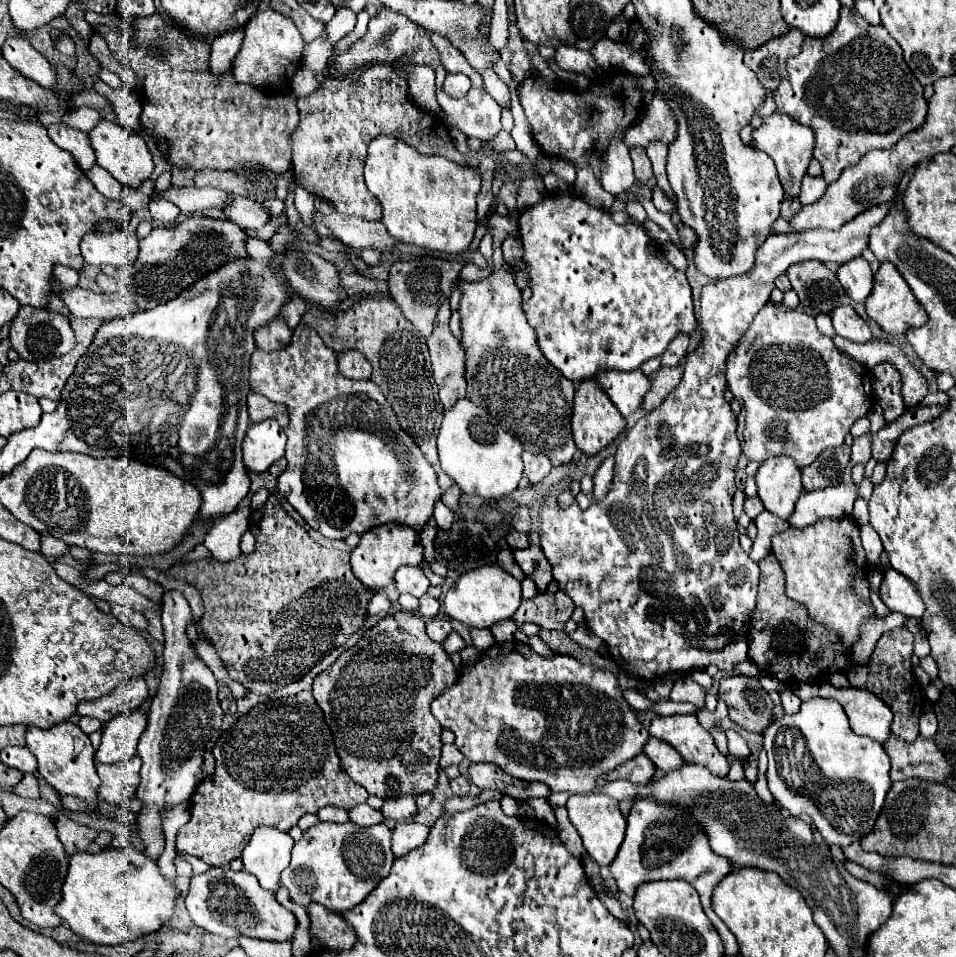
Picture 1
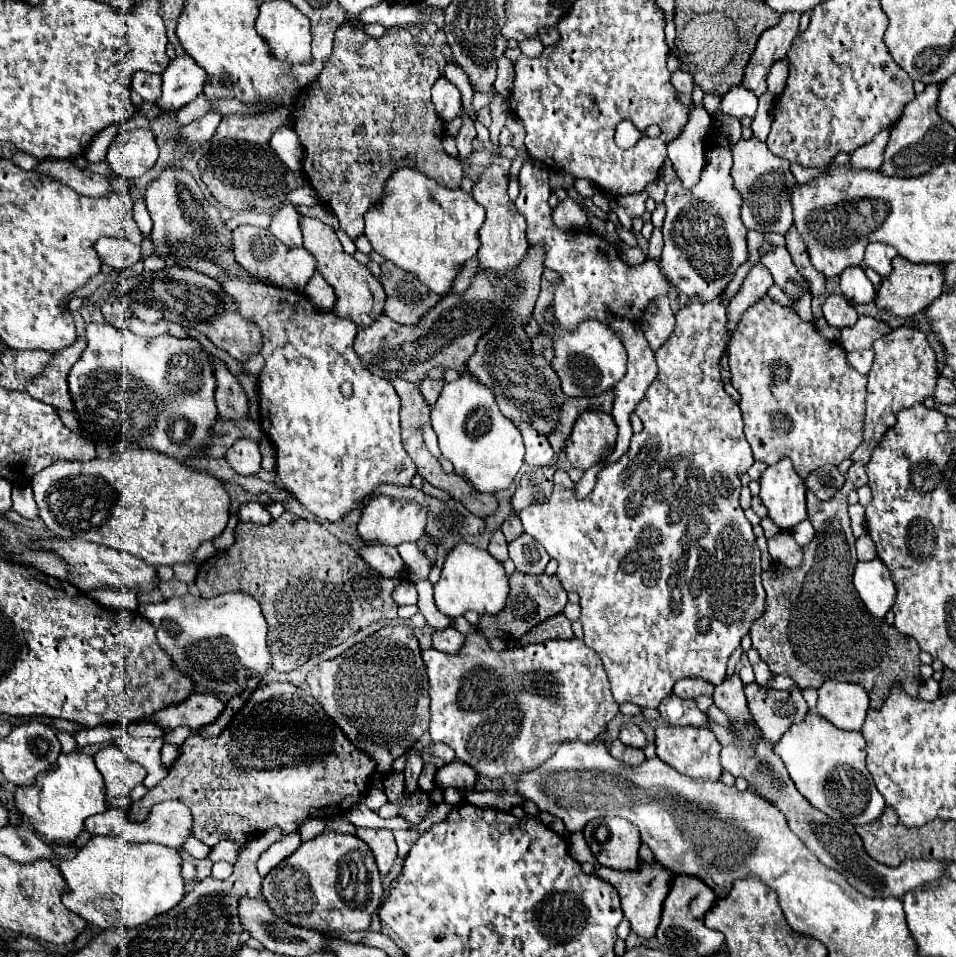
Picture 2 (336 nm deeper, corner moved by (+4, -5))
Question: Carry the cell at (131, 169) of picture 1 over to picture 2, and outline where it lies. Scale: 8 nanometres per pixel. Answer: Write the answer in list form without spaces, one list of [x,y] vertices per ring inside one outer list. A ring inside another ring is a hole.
[[[141,128],[119,134],[107,150],[111,168],[125,178],[137,178],[145,174],[149,168],[153,168],[157,156],[159,148],[153,132]]]

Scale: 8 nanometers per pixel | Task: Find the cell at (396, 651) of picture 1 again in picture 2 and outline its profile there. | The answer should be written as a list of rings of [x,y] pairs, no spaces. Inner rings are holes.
[[[385,626],[341,656],[321,662],[307,674],[307,686],[345,736],[375,758],[377,772],[387,772],[429,728],[427,674],[409,626]]]

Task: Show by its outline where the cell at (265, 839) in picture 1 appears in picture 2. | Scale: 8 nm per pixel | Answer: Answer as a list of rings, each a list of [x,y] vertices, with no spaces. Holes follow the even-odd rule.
[[[289,832],[281,840],[273,842],[257,860],[257,870],[261,876],[265,876],[271,868],[275,868],[281,860],[285,860],[289,854],[293,854],[301,846],[301,834]]]

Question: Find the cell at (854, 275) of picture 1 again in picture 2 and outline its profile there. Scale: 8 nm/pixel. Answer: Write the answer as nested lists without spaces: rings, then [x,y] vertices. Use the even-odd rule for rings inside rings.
[[[861,266],[845,268],[843,274],[839,276],[839,284],[843,296],[853,304],[869,304],[875,300],[875,286],[871,284]]]

